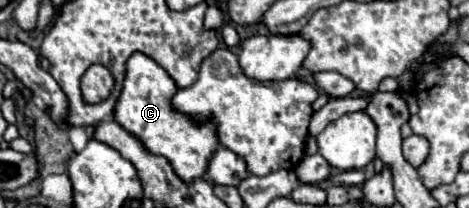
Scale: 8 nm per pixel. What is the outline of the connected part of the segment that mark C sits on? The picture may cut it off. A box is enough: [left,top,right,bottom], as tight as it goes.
[114,53,218,181]

